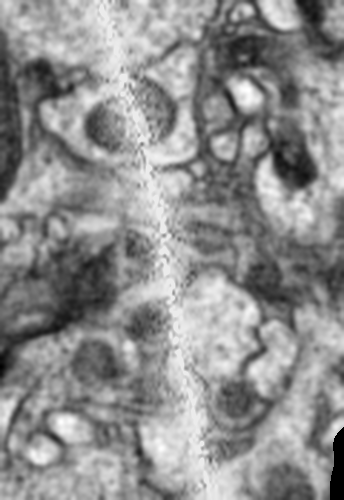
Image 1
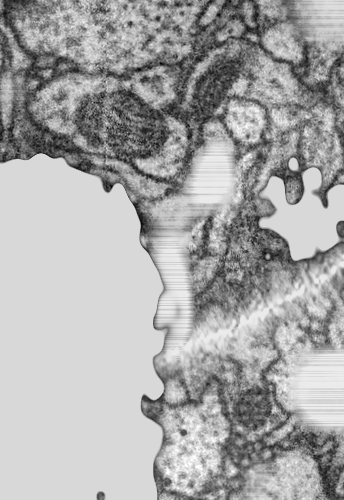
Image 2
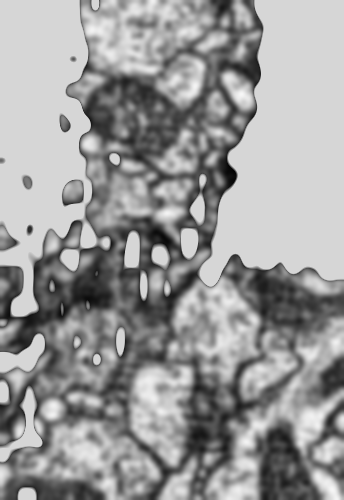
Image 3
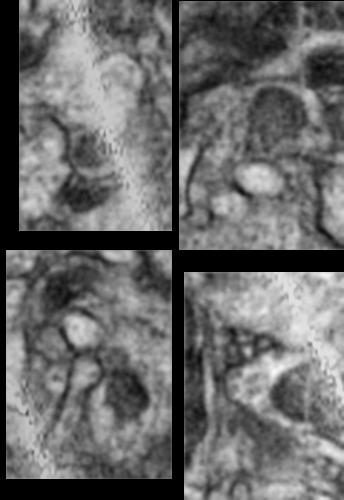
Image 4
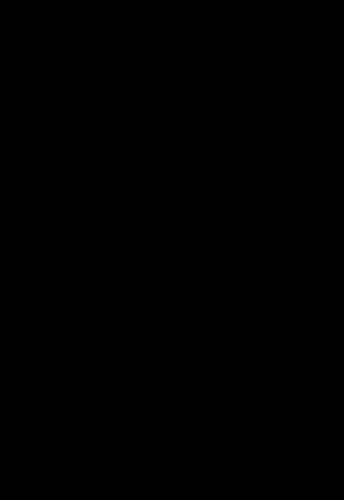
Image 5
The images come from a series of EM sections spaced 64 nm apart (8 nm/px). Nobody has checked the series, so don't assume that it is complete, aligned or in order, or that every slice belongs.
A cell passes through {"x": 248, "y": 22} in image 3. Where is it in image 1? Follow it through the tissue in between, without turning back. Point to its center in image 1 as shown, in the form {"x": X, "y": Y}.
{"x": 242, "y": 11}

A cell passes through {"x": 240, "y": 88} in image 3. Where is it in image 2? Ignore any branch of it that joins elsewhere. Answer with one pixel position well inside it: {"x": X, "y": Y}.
{"x": 248, "y": 121}

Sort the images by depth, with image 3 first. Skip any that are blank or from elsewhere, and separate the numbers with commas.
3, 1, 4, 2

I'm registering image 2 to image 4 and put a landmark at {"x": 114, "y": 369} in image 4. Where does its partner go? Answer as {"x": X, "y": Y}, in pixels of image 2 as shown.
{"x": 273, "y": 155}

